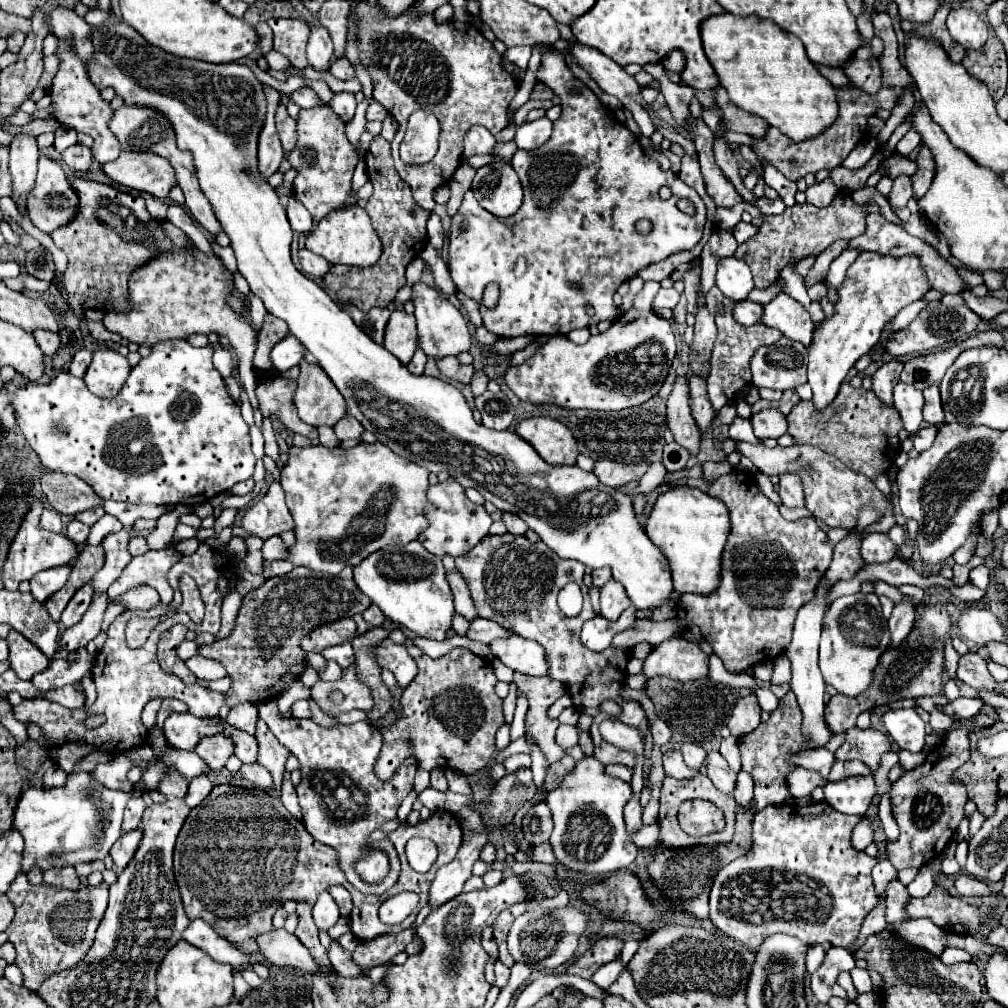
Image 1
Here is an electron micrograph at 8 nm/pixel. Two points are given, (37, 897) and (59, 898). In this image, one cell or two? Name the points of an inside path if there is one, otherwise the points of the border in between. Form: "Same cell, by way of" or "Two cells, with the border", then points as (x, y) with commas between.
Same cell, by way of (40, 904)

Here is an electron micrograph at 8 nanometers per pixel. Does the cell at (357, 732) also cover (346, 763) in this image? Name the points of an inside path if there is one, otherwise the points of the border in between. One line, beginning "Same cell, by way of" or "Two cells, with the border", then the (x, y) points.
Same cell, by way of (349, 765)

